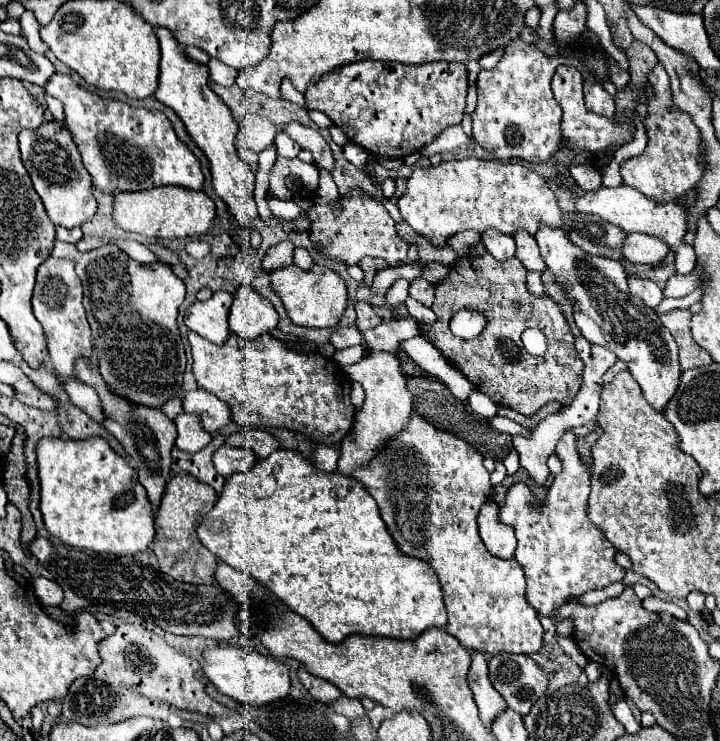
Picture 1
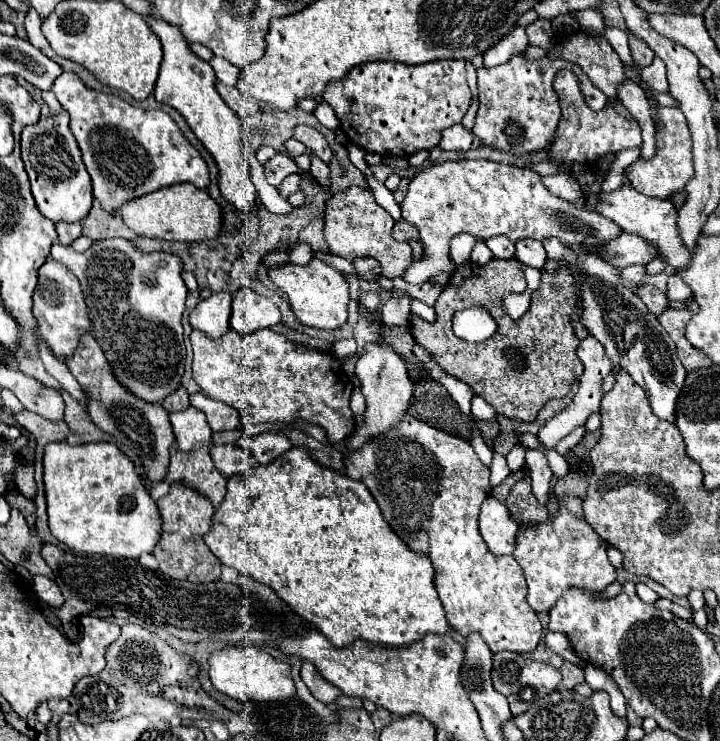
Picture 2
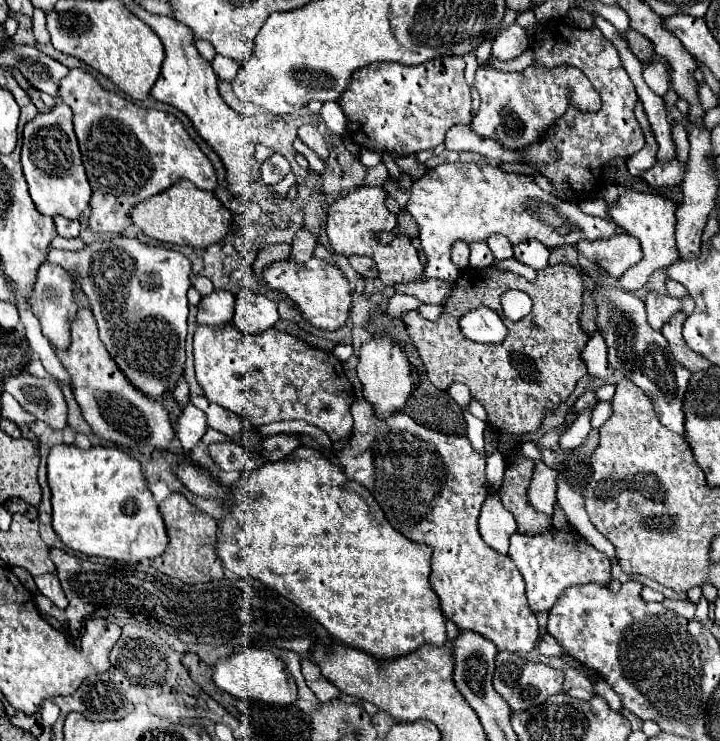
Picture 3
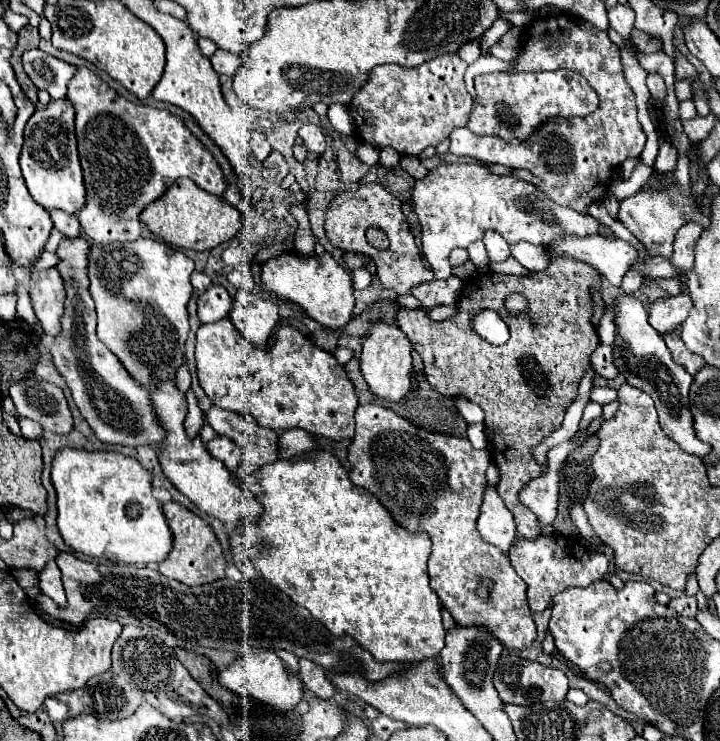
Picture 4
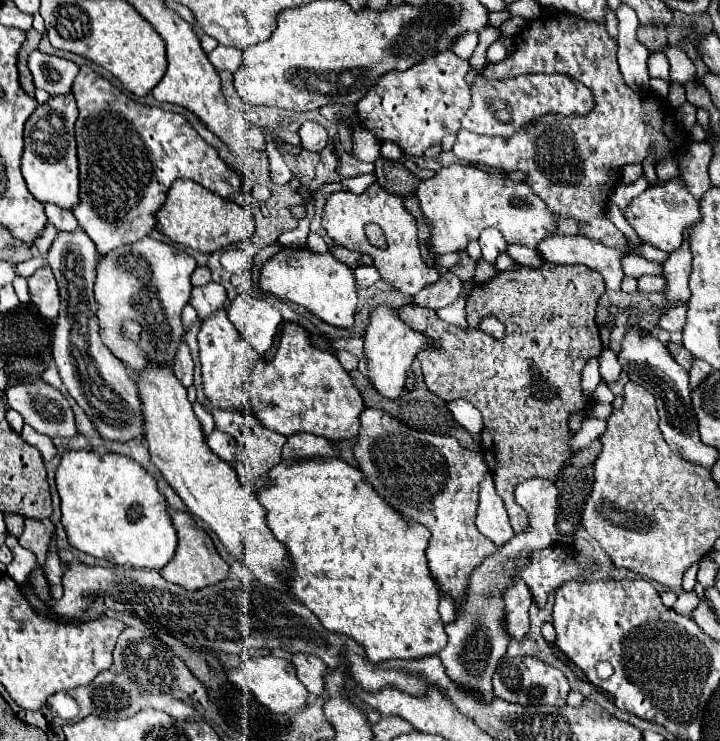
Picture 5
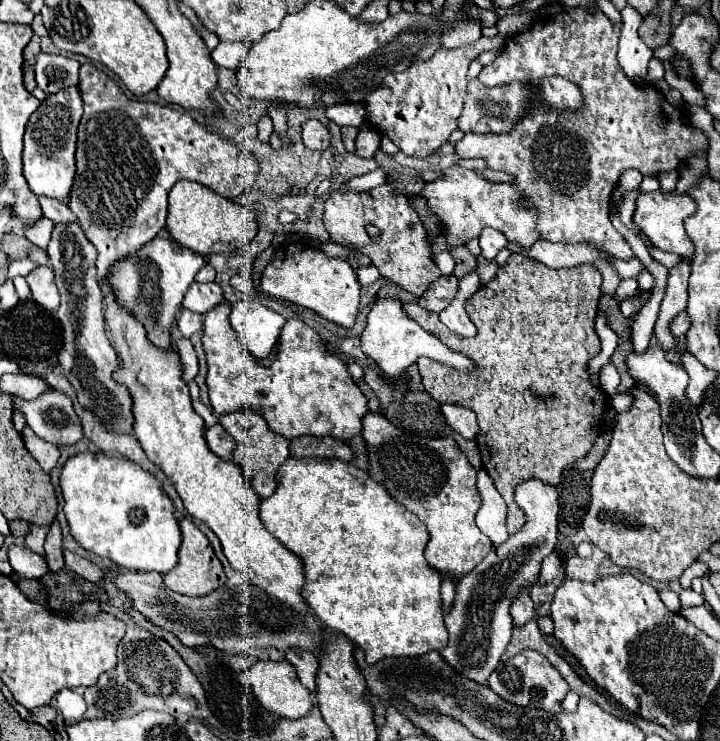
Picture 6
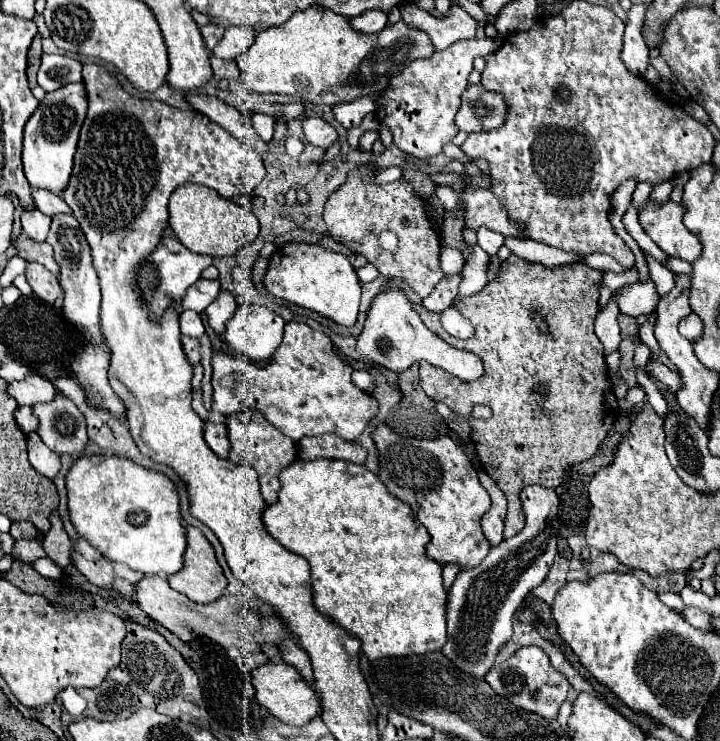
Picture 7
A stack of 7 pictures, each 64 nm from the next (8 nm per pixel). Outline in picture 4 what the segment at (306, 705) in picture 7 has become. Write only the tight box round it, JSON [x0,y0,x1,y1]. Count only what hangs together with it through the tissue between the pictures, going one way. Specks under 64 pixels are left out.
[218,652,304,712]

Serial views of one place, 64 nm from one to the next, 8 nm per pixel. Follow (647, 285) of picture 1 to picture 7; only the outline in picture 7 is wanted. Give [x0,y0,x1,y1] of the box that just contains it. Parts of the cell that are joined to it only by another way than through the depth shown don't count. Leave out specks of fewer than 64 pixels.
[680,314,704,342]

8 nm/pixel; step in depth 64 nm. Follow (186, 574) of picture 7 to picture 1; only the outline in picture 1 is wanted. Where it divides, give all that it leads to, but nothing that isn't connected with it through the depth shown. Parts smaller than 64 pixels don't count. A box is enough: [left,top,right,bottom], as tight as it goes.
[154,474,218,584]

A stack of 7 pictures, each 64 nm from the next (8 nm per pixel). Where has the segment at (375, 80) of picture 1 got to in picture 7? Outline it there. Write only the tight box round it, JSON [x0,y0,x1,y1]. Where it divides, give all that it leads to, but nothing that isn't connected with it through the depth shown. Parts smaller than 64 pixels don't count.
[378,38,498,158]

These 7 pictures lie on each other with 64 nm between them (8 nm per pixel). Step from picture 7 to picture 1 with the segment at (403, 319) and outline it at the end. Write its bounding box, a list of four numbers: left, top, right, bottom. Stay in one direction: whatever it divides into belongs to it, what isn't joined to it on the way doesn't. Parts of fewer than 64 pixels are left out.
[338,350,412,474]

